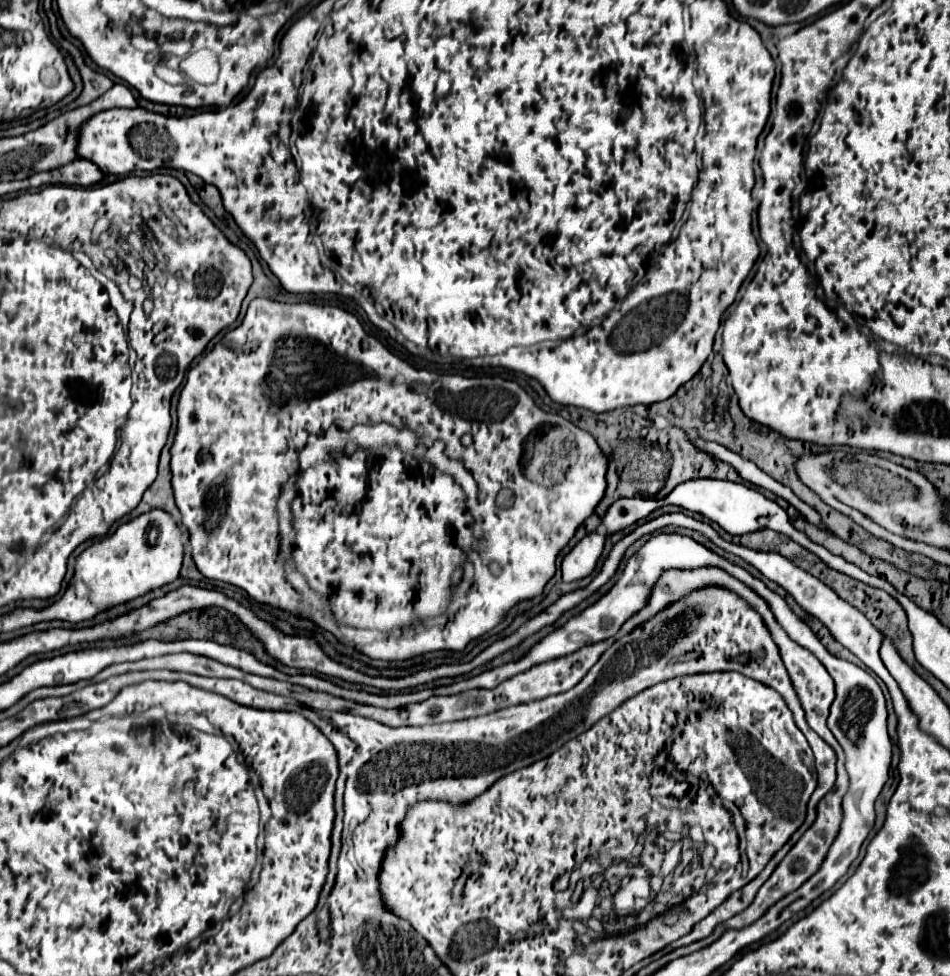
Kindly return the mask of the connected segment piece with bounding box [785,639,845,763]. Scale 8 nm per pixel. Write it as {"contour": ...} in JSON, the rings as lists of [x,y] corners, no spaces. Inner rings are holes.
{"contour":[[[787,641],[787,665],[785,665],[789,677],[791,677],[791,683],[793,683],[793,689],[801,701],[801,707],[805,711],[805,719],[809,723],[809,727],[821,737],[825,739],[831,749],[837,753],[837,763],[845,761],[845,753],[841,749],[841,745],[837,743],[837,739],[833,737],[833,733],[829,731],[827,727],[827,715],[829,715],[829,707],[831,707],[831,701],[835,699],[835,687],[833,687],[833,681],[831,677],[827,677],[827,669],[823,669],[821,661],[813,655],[813,653],[807,653],[807,649],[803,649],[801,645],[795,645],[795,641]]]}

